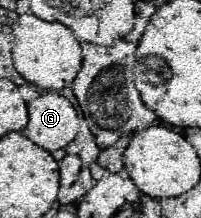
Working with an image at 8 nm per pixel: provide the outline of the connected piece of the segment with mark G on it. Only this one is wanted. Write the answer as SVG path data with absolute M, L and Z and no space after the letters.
M44 91L30 103L26 137L46 149L62 149L78 135L78 115L70 101L58 91Z

